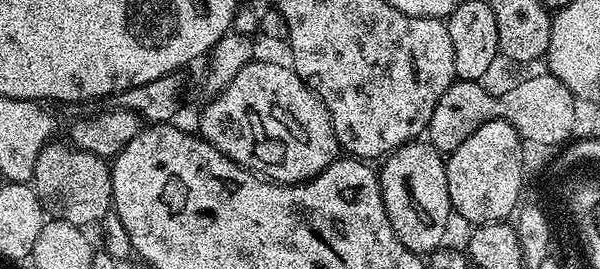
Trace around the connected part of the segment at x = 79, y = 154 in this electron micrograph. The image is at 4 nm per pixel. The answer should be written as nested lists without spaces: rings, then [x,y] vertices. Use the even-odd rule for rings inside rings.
[[[52,139],[41,147],[34,188],[40,197],[40,204],[53,218],[89,227],[88,225],[94,224],[95,221],[102,220],[113,208],[112,170],[105,158],[61,141]]]

